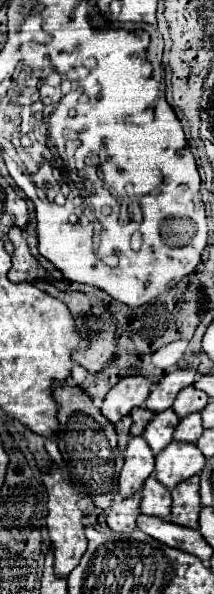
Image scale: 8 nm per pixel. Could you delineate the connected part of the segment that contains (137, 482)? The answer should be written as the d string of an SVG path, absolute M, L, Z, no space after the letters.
M142 436L130 438L128 448L126 448L124 468L122 468L120 480L118 480L120 496L128 498L130 494L140 492L144 480L152 472L154 472L154 452L150 450L148 442Z

